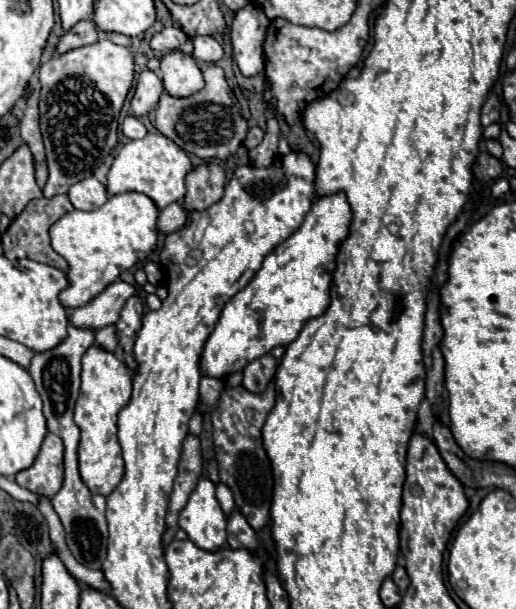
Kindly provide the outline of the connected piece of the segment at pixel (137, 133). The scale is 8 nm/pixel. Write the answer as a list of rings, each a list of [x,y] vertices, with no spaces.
[[[133,115],[125,117],[121,129],[123,129],[125,137],[129,137],[129,139],[141,139],[141,137],[147,135],[147,127],[141,123],[139,117],[133,117]]]

